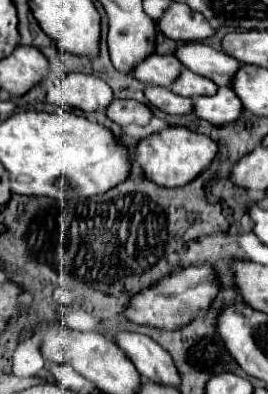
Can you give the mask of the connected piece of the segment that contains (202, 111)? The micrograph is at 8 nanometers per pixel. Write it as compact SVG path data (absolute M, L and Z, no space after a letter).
M218 88L214 96L194 98L194 114L210 124L230 124L242 114L242 102L232 88Z

